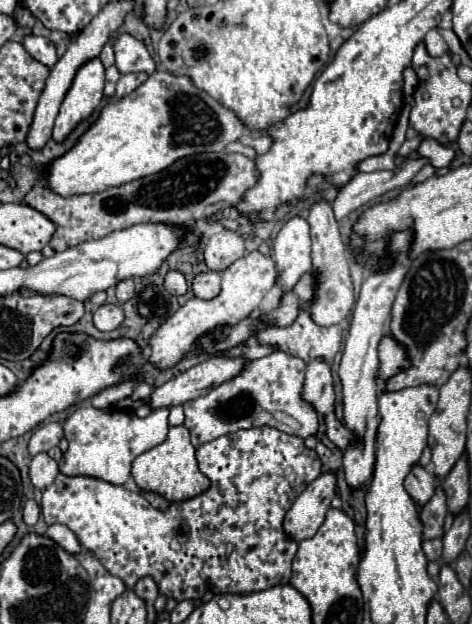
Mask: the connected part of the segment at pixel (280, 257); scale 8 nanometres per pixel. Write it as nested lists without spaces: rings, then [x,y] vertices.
[[[301,216],[289,218],[273,242],[271,252],[279,278],[287,288],[293,288],[297,280],[311,270],[311,238],[309,222]]]

